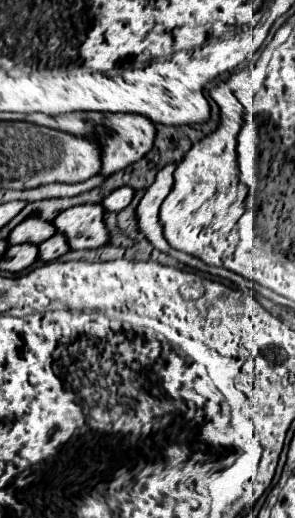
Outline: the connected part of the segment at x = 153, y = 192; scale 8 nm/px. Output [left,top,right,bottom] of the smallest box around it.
[136,164,214,276]

